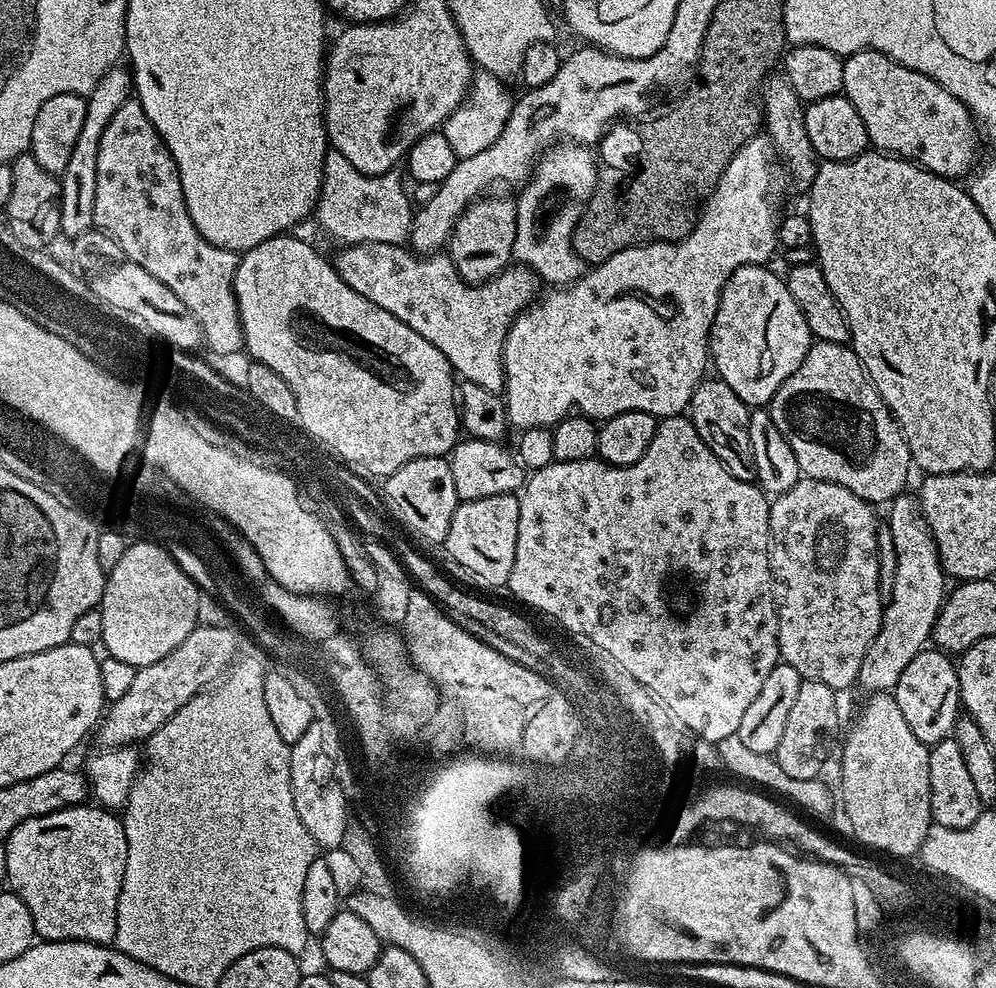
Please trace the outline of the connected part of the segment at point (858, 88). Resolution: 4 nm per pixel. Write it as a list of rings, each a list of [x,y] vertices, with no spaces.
[[[865,50],[854,52],[844,60],[842,92],[862,117],[868,143],[873,149],[898,156],[902,160],[911,160],[927,172],[945,176],[947,180],[967,177],[973,171],[972,159],[976,156],[978,129],[972,119],[972,111],[961,100],[954,98],[950,90],[934,82],[934,78],[926,78],[926,74],[918,74],[918,70],[902,66],[886,54]]]

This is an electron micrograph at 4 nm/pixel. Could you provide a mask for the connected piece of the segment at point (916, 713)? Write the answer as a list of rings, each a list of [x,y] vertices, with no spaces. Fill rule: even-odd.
[[[925,650],[920,652],[898,678],[894,695],[902,718],[906,718],[914,738],[929,746],[953,735],[956,722],[962,712],[958,674],[953,657],[943,650]]]

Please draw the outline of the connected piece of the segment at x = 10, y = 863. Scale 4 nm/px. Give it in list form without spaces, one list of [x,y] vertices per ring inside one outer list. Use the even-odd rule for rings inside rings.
[[[73,806],[22,822],[8,839],[6,846],[7,887],[17,892],[30,906],[34,930],[41,941],[85,940],[91,944],[111,945],[116,938],[118,894],[126,874],[126,830],[123,819],[115,811],[100,806]]]

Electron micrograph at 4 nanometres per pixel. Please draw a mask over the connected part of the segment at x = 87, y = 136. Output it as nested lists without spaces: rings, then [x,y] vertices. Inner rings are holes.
[[[113,66],[106,75],[98,78],[98,86],[94,86],[94,90],[88,93],[82,131],[78,133],[78,142],[74,142],[74,151],[70,154],[70,162],[66,162],[66,170],[59,177],[60,230],[68,238],[93,227],[94,194],[98,182],[98,146],[102,142],[102,133],[106,131],[106,126],[110,126],[110,118],[114,118],[114,114],[118,114],[124,103],[134,96],[132,73],[127,67],[120,67]]]

